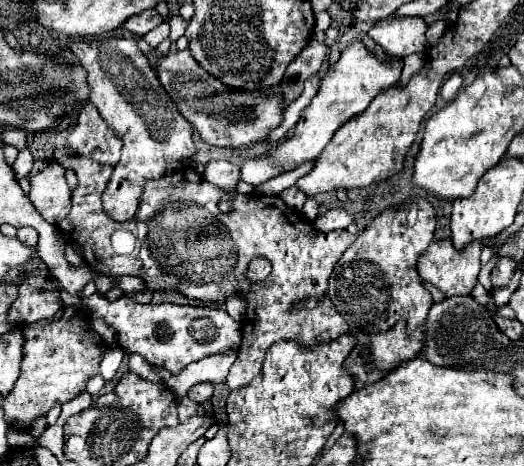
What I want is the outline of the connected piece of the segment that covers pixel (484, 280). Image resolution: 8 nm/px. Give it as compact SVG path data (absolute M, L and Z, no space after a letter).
M492 257L490 259L490 263L486 263L484 267L482 267L482 271L480 271L480 275L478 275L478 281L488 289L488 291L492 291L492 281L490 281L490 273L492 273L492 269L494 269L494 265L496 265L496 257Z

